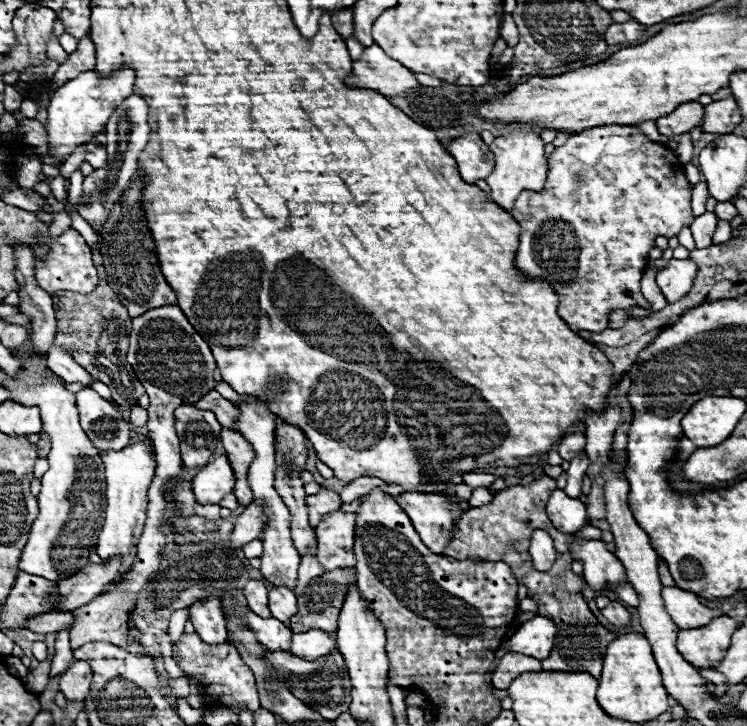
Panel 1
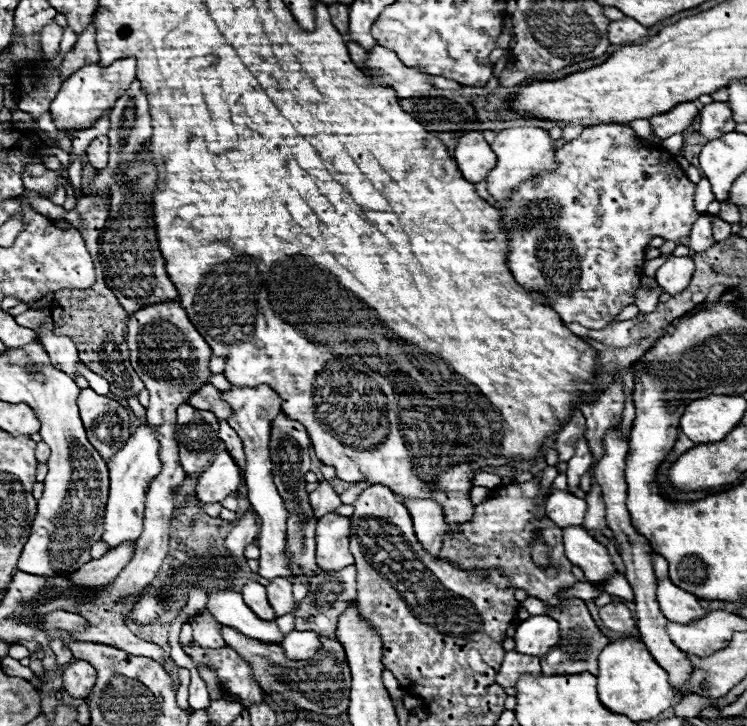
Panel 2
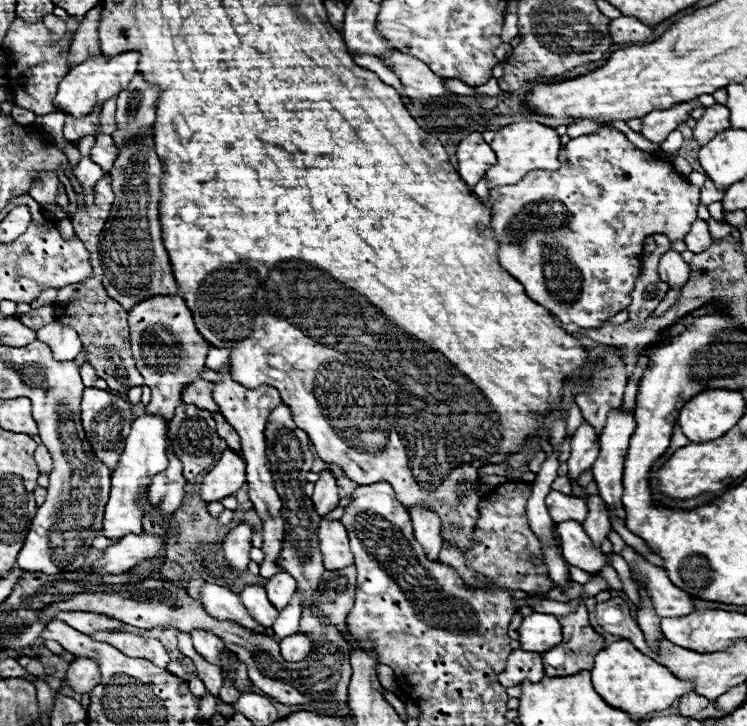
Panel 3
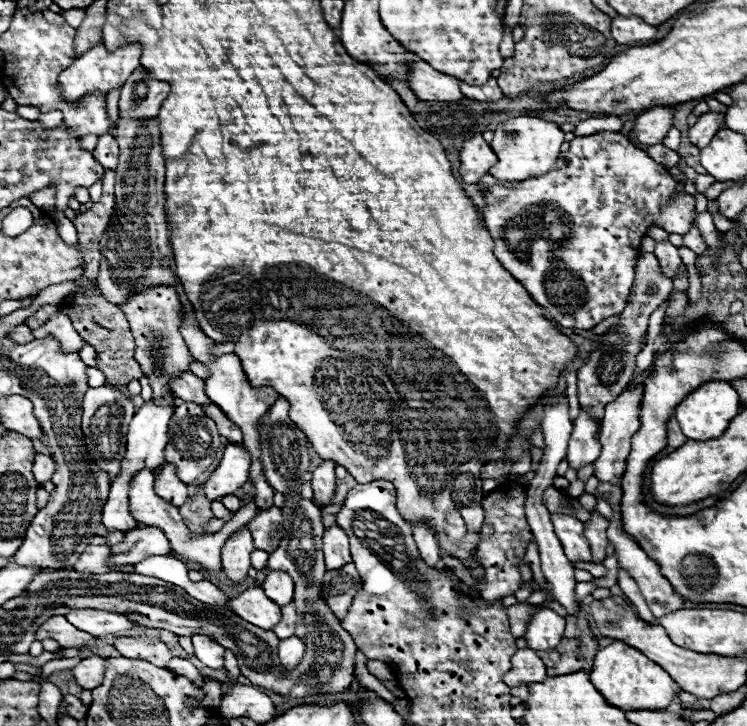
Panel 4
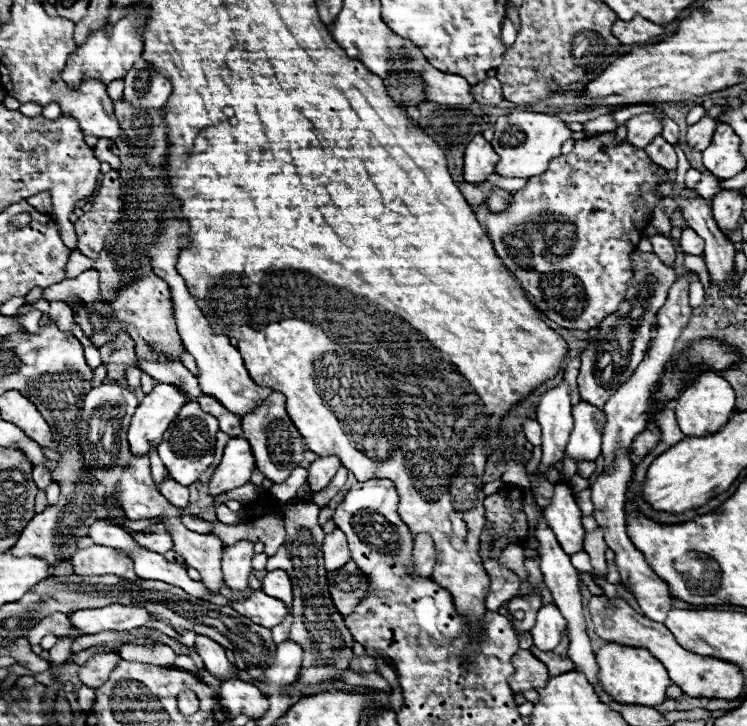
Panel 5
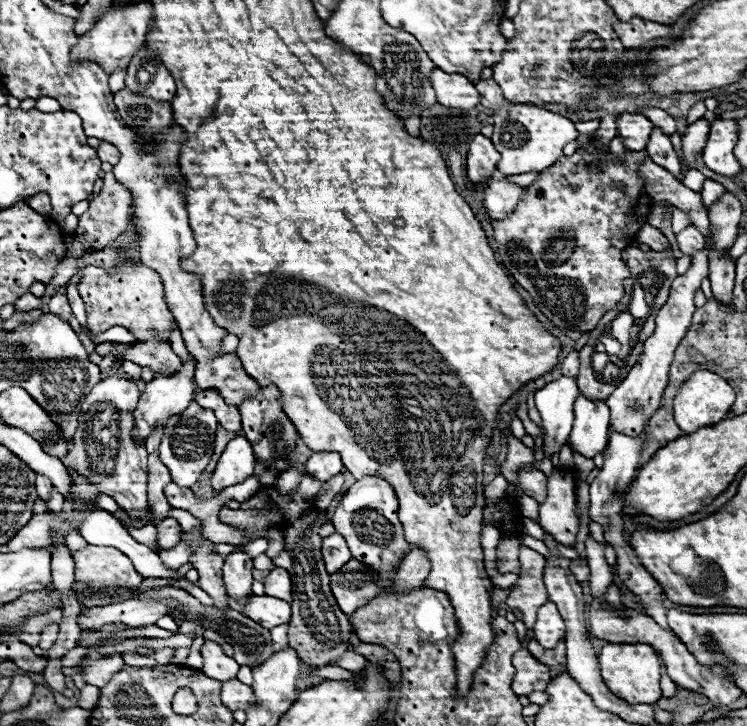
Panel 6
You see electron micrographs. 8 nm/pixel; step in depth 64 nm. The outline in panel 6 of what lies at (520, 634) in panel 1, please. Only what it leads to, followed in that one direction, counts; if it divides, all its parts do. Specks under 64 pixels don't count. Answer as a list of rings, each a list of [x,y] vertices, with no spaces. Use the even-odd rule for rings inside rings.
[[[546,602],[544,606],[540,606],[538,620],[534,626],[534,638],[538,640],[538,644],[544,648],[556,648],[556,644],[564,638],[564,634],[566,634],[564,620],[558,614],[556,604]]]

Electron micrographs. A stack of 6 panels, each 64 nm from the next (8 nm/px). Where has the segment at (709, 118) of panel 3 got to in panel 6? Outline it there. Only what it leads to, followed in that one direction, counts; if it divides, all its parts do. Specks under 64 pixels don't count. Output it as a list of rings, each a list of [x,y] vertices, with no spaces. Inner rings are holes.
[[[700,118],[694,124],[690,124],[686,128],[686,134],[682,136],[682,152],[684,152],[684,160],[688,164],[688,168],[694,168],[694,156],[698,152],[704,150],[706,142],[708,142],[708,134],[710,134],[710,122]]]

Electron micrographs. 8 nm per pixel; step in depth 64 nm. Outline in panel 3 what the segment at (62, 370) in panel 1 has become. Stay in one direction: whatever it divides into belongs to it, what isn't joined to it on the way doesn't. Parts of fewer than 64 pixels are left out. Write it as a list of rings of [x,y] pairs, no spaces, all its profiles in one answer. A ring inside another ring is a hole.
[[[60,320],[46,324],[36,334],[42,342],[48,342],[48,346],[50,346],[50,350],[58,362],[74,360],[82,352],[82,344],[80,344],[78,334],[72,328],[62,326]]]

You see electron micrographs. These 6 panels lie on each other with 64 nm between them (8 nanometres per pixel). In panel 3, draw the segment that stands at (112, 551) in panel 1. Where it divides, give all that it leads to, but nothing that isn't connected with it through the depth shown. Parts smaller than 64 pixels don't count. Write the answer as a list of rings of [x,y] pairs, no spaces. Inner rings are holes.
[[[142,416],[132,424],[126,438],[124,452],[120,454],[118,466],[112,470],[112,490],[110,500],[104,510],[104,536],[110,540],[120,540],[128,534],[142,534],[142,510],[138,500],[146,492],[150,478],[168,466],[166,458],[166,420],[160,416]]]

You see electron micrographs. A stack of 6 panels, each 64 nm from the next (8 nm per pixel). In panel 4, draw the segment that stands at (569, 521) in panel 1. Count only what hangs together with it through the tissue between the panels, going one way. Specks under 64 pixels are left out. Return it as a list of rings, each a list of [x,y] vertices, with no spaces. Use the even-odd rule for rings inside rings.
[[[550,486],[550,488],[544,492],[544,504],[546,504],[546,508],[548,508],[552,514],[572,514],[572,516],[580,518],[582,522],[590,520],[590,512],[584,510],[576,498],[562,496],[562,492],[556,490],[554,486]]]

